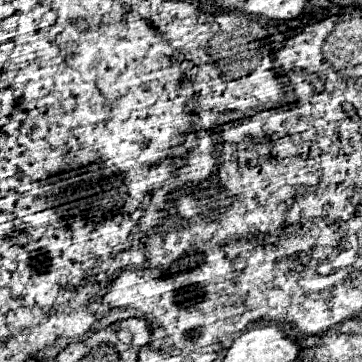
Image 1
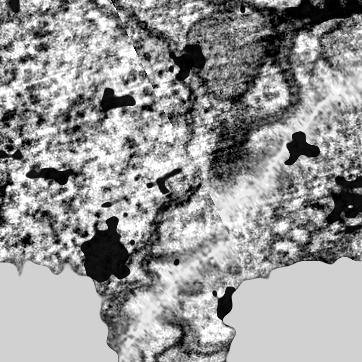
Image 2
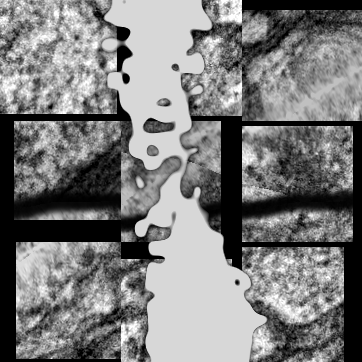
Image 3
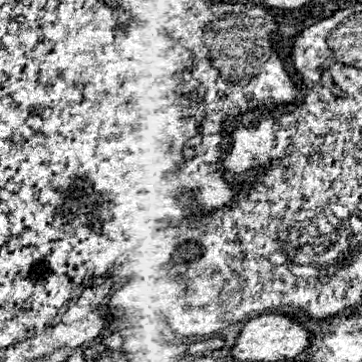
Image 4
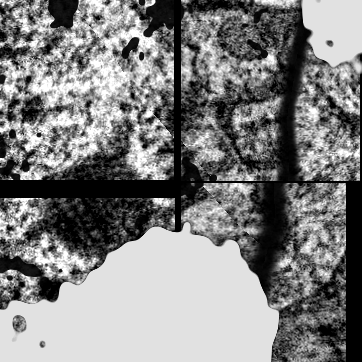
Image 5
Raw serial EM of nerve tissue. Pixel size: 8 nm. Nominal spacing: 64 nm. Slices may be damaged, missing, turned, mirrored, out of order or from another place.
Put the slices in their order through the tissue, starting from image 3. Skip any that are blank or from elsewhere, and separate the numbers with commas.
3, 5, 1, 4, 2

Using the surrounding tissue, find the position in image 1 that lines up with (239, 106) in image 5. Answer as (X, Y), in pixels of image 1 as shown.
(223, 116)

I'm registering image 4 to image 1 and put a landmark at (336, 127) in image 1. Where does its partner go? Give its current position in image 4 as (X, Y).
(336, 118)

